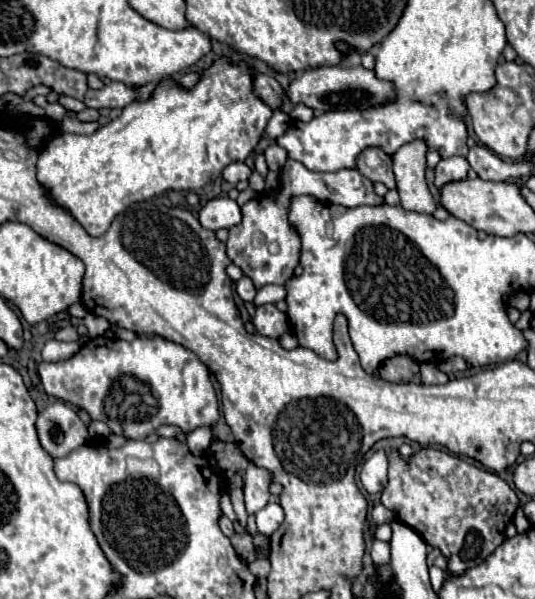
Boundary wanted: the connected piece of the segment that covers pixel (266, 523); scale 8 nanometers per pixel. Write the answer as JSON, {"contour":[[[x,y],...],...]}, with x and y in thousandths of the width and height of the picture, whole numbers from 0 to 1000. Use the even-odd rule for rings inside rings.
{"contour":[[[503,838],[495,848],[488,848],[480,858],[480,885],[484,888],[492,888],[492,891],[510,891],[521,878],[525,878],[525,871],[529,871],[529,865],[533,865],[533,858],[529,858],[529,848],[525,848],[525,841],[518,841],[518,838]]]}

